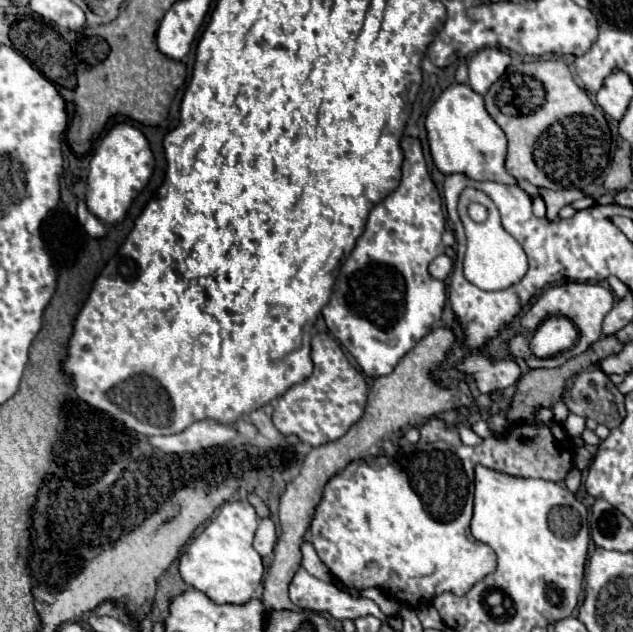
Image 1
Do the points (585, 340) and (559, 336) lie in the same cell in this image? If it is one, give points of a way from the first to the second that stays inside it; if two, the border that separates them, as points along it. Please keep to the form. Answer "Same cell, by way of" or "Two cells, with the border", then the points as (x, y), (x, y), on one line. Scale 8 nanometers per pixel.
Two cells, with the border (555, 355), (571, 348), (575, 341), (577, 341), (577, 328), (571, 320), (565, 318)

